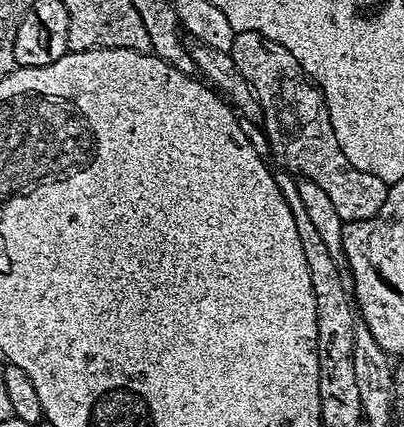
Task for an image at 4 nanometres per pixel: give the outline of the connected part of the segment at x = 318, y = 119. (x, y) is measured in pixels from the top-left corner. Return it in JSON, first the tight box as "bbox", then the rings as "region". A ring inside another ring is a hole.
{"bbox":[229,31,387,223],"region":[[[244,31],[234,34],[229,55],[262,108],[260,124],[270,144],[273,160],[278,160],[282,164],[279,166],[295,178],[316,183],[332,199],[344,223],[375,217],[386,202],[387,182],[348,163],[344,151],[340,151],[340,143],[336,143],[336,131],[332,131],[324,95],[306,76],[292,51],[256,31]]]}

